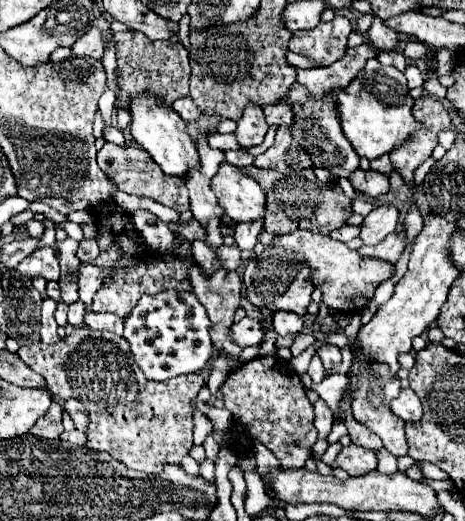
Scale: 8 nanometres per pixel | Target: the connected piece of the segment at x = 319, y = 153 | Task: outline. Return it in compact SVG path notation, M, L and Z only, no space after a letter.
M296 82L292 86L292 90L288 92L288 104L294 110L294 122L292 122L294 142L300 144L306 150L306 154L312 160L312 168L326 168L336 178L340 178L340 176L348 178L358 168L360 156L354 152L352 144L346 140L346 136L342 132L338 110L336 110L338 102L336 102L334 90L324 92L322 98L314 98L306 90L306 86L302 86L302 84Z

